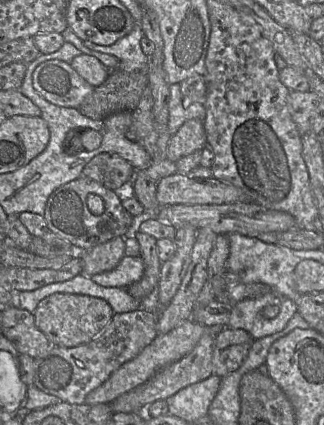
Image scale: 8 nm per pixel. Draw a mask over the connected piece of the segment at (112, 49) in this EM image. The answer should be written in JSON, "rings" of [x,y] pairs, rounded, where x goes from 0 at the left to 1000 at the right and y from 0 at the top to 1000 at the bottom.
{"rings":[[[417,56],[389,85],[370,89],[343,106],[302,106],[259,94],[269,113],[355,132],[367,144],[407,144],[420,148],[454,148],[454,129],[438,120],[432,92],[444,85],[432,59]]]}

